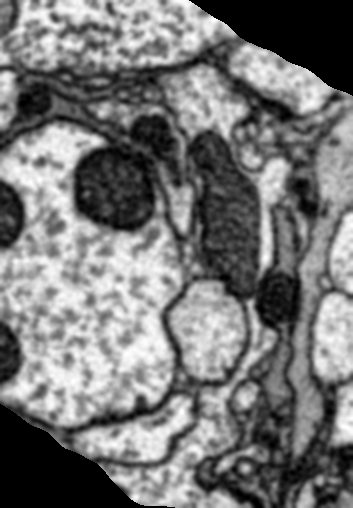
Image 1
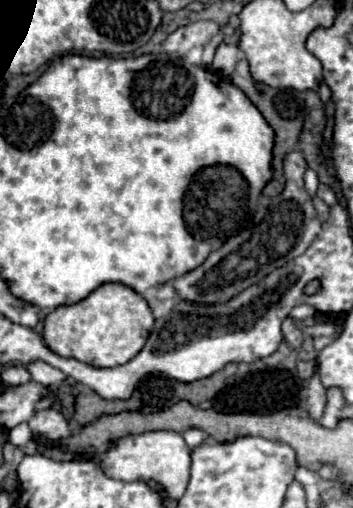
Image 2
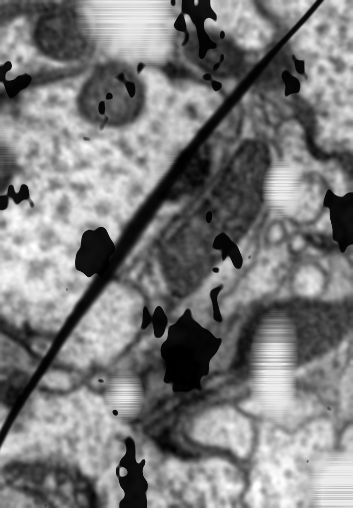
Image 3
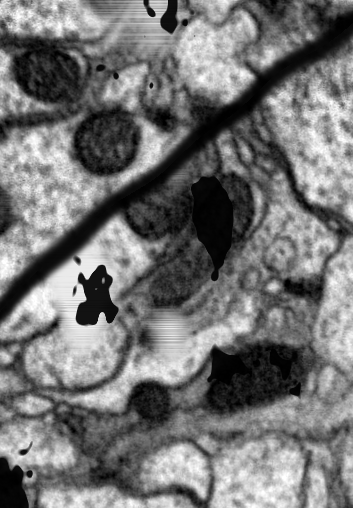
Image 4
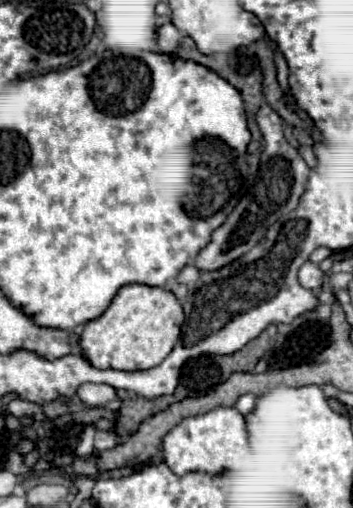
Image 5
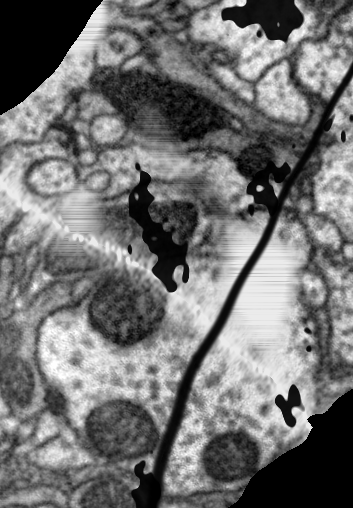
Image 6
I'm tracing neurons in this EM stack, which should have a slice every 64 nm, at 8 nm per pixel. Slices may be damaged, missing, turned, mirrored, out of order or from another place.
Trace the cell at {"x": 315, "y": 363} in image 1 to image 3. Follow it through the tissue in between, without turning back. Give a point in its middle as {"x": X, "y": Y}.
{"x": 224, "y": 428}

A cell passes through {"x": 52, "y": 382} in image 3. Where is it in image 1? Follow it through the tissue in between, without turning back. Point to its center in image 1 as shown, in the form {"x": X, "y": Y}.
{"x": 247, "y": 393}

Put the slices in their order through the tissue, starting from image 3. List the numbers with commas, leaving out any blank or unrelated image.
3, 6, 4, 2, 5, 1

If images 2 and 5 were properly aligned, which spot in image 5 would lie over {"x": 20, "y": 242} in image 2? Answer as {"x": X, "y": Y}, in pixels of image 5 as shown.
{"x": 28, "y": 275}

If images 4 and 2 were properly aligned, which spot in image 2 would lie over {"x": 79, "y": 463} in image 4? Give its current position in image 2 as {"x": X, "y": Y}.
{"x": 71, "y": 437}

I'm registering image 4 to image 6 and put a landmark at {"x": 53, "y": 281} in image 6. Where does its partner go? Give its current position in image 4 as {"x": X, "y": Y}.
{"x": 218, "y": 169}

